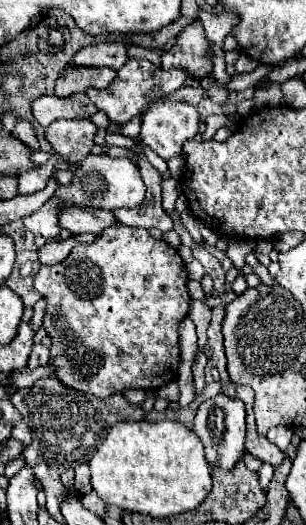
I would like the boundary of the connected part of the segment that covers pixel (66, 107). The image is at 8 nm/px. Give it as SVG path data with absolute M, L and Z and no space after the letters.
M76 92L66 98L40 96L32 102L32 114L44 128L48 128L54 120L60 118L90 118L96 112L98 106L94 106L86 92Z

